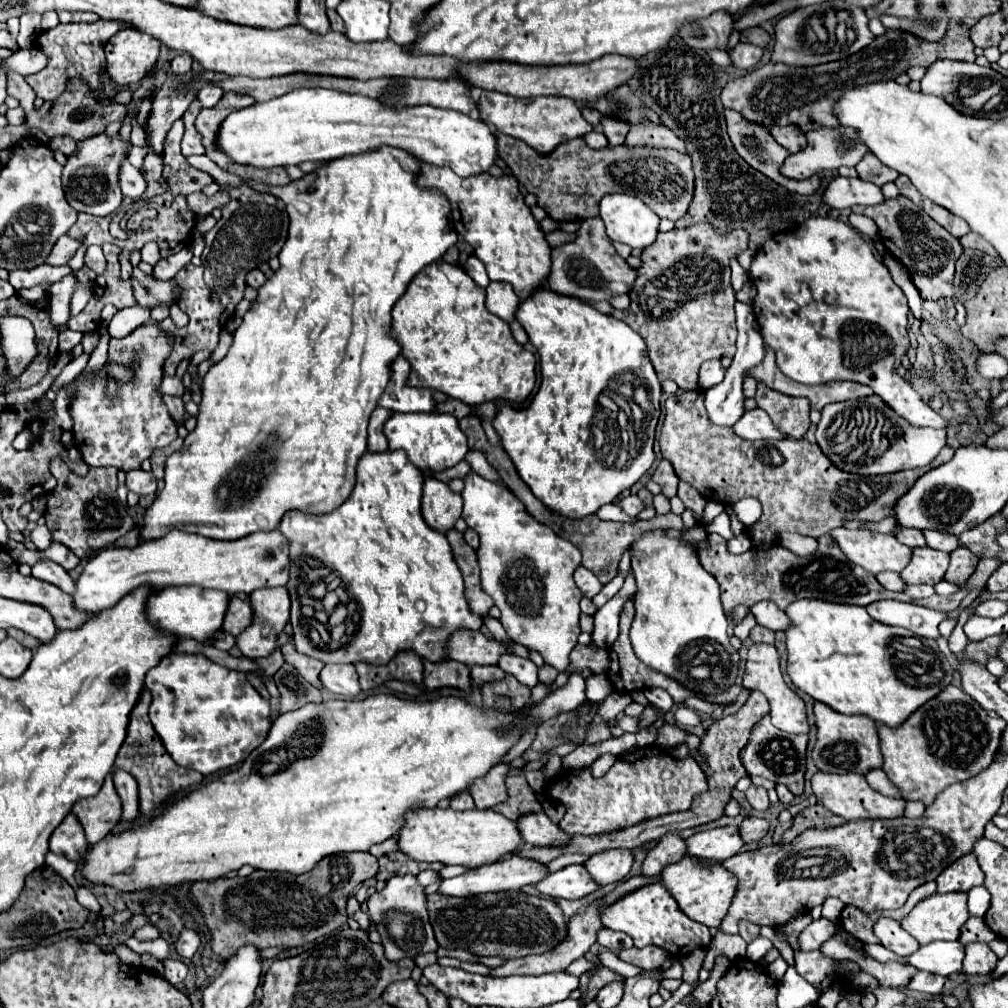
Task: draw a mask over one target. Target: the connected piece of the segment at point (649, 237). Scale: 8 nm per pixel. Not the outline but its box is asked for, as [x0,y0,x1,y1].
[600,195,660,247]

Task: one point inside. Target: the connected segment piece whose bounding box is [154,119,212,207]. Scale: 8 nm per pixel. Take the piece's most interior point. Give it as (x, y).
(182, 178)

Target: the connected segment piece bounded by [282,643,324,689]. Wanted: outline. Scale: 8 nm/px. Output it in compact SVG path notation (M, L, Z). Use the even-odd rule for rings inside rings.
M292 643L284 645L284 647L282 647L282 653L284 653L286 663L290 663L292 667L296 667L296 671L298 671L310 685L314 685L316 689L322 689L322 685L320 685L320 669L324 667L322 661L316 661L316 659L308 657L308 655L298 653Z

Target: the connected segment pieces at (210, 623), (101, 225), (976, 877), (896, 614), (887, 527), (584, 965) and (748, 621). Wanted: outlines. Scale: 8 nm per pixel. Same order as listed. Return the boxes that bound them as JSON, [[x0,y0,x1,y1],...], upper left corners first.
[[146,585,232,641],[68,213,114,247],[936,853,984,893],[866,599,952,659],[861,516,897,533],[566,957,594,975],[734,613,756,641]]

